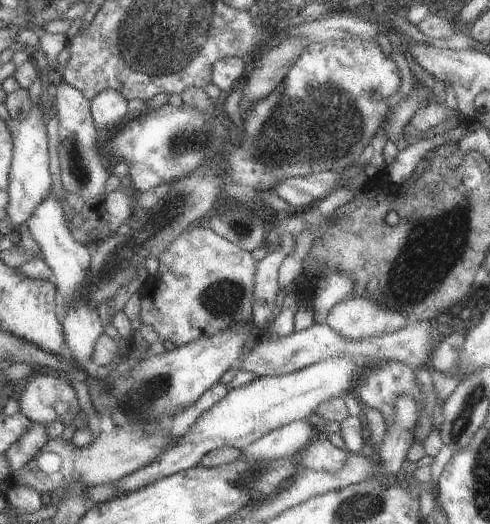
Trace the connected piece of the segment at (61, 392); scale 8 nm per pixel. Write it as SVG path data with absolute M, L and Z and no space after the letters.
M41 374L29 378L17 394L19 414L43 426L47 422L67 424L71 414L79 408L75 392L57 376Z

